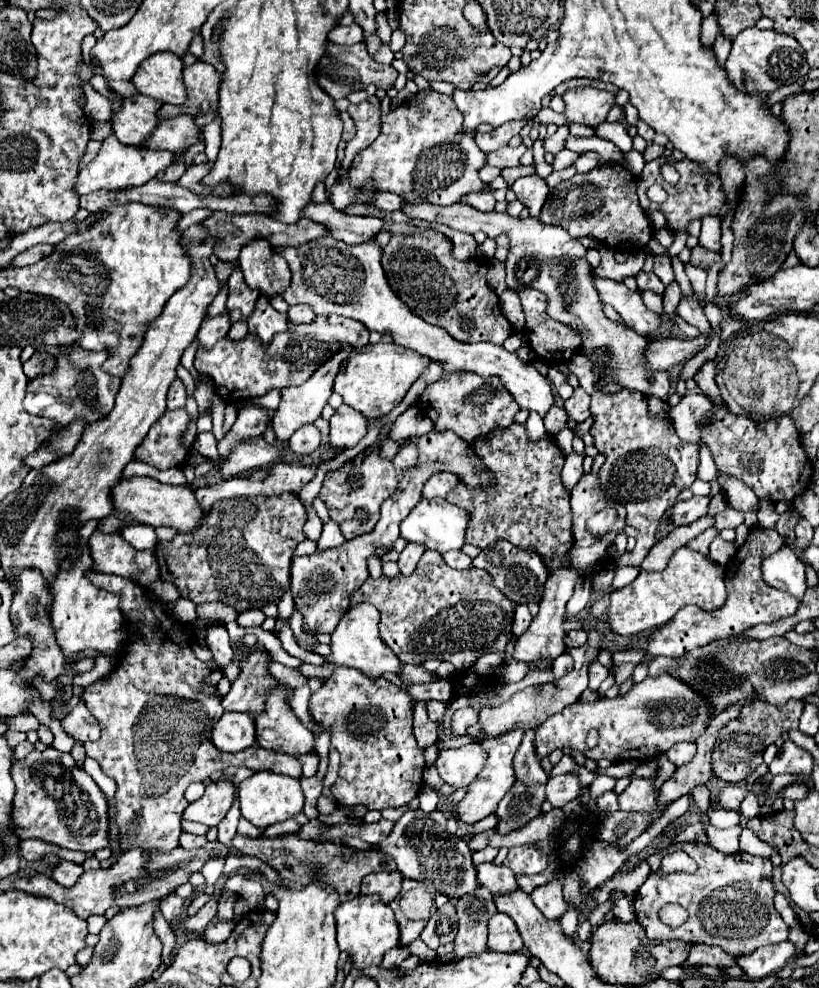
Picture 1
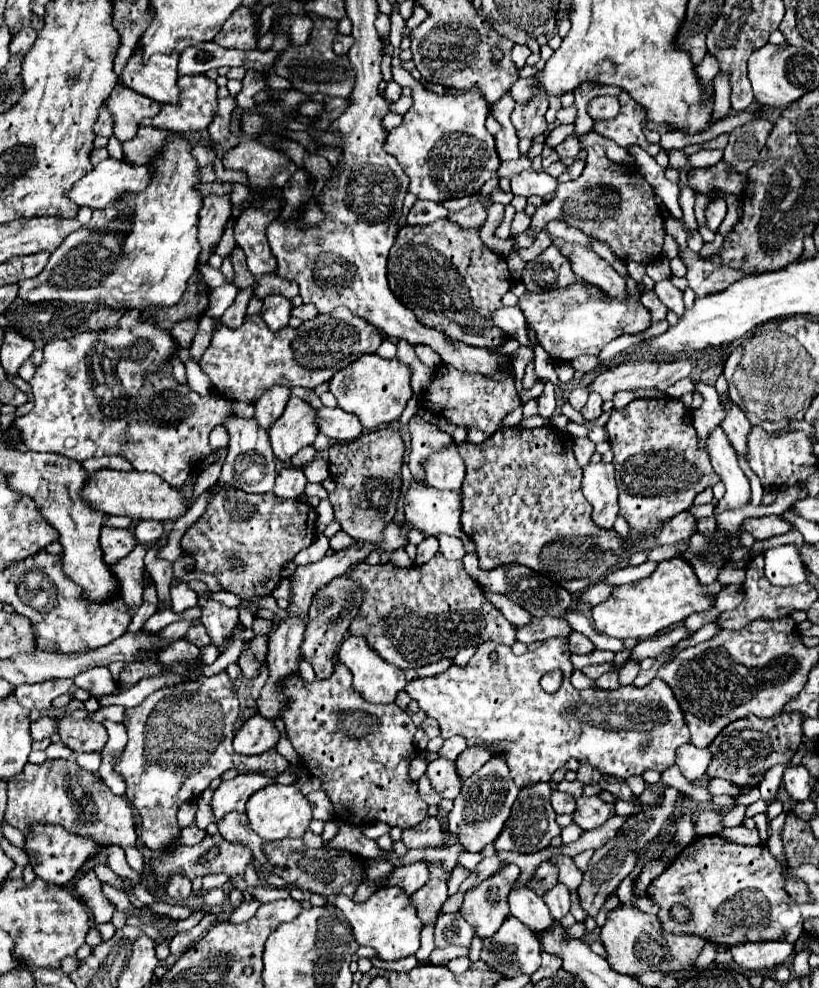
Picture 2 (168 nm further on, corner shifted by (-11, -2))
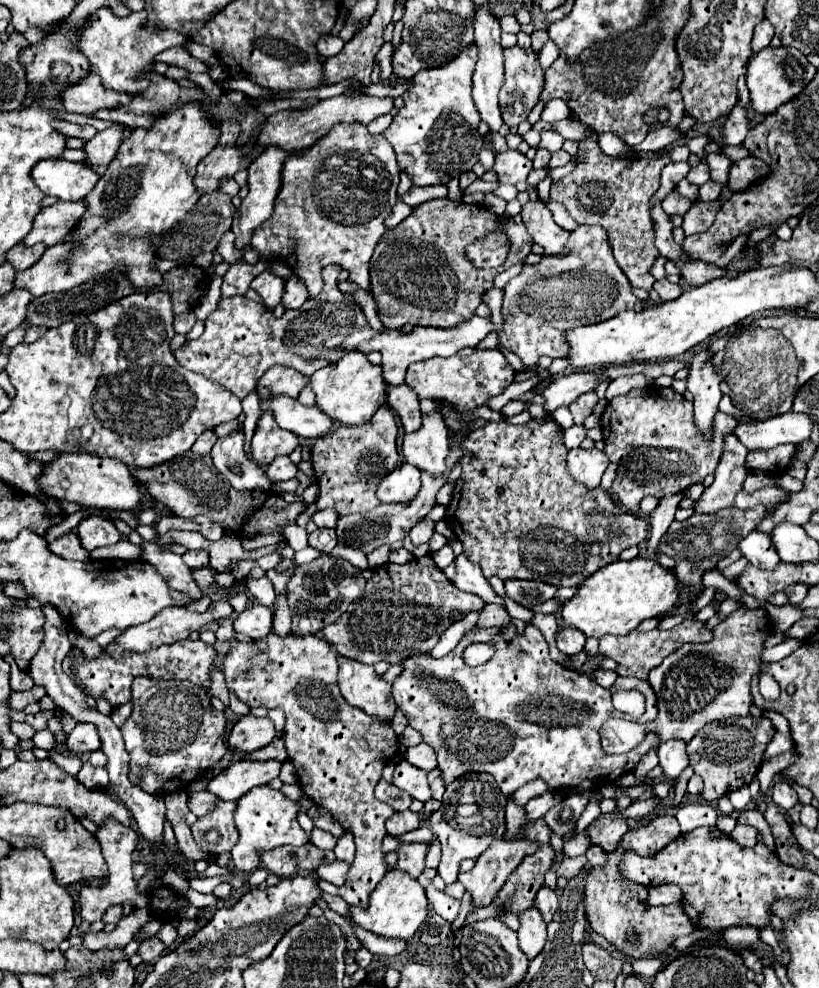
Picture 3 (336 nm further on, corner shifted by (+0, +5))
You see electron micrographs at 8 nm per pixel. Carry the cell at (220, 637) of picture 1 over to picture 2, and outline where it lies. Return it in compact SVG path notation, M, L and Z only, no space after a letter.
M207 593L197 597L197 607L201 609L201 621L209 633L209 637L213 639L213 643L223 649L227 637L235 631L239 617L237 617L237 609L225 607L217 601L213 601Z

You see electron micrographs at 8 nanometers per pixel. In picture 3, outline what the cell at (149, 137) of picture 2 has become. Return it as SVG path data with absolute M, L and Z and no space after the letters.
M114 124L102 132L98 132L92 140L86 142L84 150L88 154L88 158L84 160L88 166L98 166L98 164L104 164L108 166L114 156L118 154L118 148L120 144L124 142L124 134L128 132L130 128L124 126L124 124Z

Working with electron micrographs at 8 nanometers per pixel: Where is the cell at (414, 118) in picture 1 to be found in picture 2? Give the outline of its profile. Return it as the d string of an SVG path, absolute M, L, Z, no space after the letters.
M413 81L413 107L403 115L403 123L389 131L385 149L395 153L395 159L411 179L409 191L419 199L445 201L477 193L485 181L497 175L499 157L495 139L485 129L489 103L479 89L447 87L443 95L425 91Z

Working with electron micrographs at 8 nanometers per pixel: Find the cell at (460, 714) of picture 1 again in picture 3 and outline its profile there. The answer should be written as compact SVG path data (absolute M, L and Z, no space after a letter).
M422 742L422 744L414 746L414 748L408 748L406 760L420 766L426 772L430 772L432 768L436 768L436 750L430 744Z

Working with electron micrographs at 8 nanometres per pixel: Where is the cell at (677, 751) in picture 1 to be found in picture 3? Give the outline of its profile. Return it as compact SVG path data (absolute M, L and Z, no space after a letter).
M666 740L658 748L658 758L664 774L672 780L676 780L682 770L690 764L688 754L686 754L686 742L680 740Z

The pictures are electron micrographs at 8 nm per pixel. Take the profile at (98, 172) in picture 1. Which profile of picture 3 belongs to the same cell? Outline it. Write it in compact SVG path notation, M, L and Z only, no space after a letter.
M60 158L38 162L36 170L32 170L32 178L36 178L36 184L44 194L70 202L84 200L100 180L100 176L84 162L68 162Z

